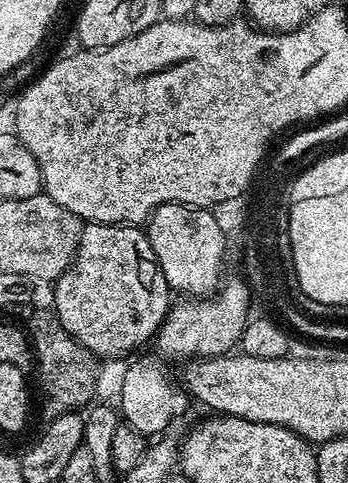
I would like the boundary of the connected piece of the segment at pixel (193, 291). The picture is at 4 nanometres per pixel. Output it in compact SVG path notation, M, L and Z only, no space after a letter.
M164 204L149 215L143 231L149 237L149 245L174 293L186 292L189 298L209 298L221 288L221 267L225 264L226 229L213 217L207 208L192 208L187 204Z

